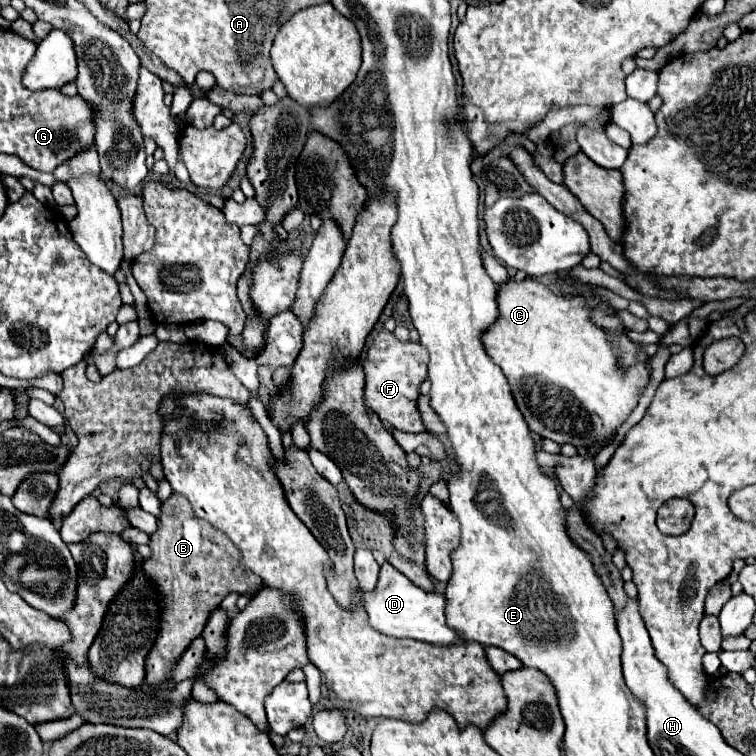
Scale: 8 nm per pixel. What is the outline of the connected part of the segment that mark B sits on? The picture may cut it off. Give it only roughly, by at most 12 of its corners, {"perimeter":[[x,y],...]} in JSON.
{"perimeter":[[183,494],[161,504],[141,570],[161,598],[145,682],[259,576]]}

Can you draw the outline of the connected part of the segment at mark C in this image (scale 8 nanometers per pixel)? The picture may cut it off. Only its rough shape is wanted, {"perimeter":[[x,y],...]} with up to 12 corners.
{"perimeter":[[533,278],[481,334],[531,432],[605,446],[649,384]]}

